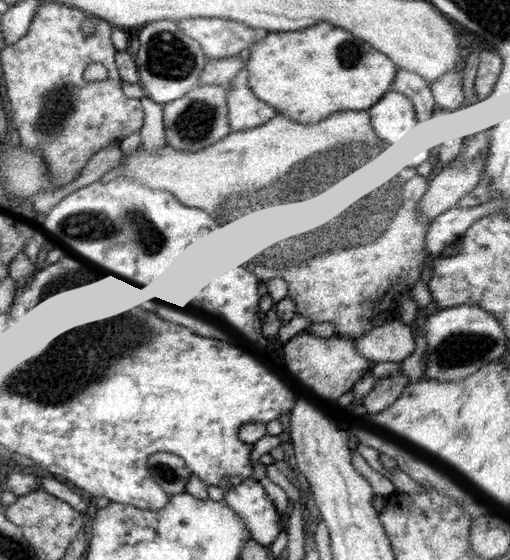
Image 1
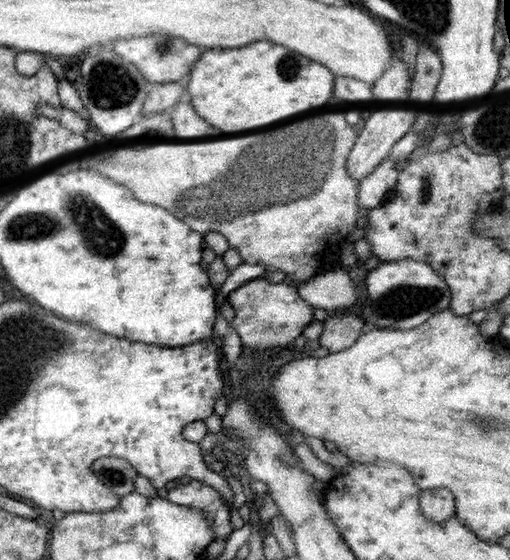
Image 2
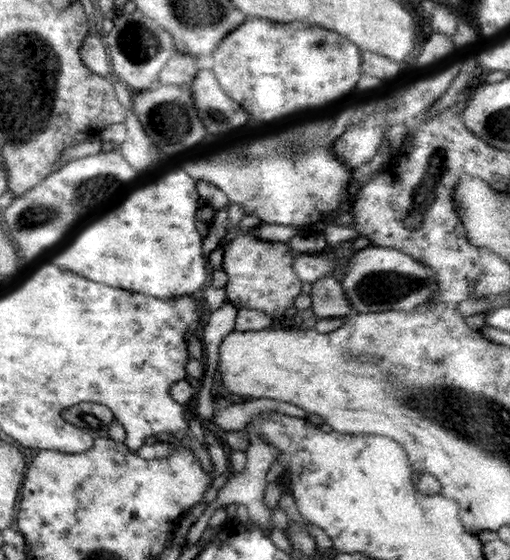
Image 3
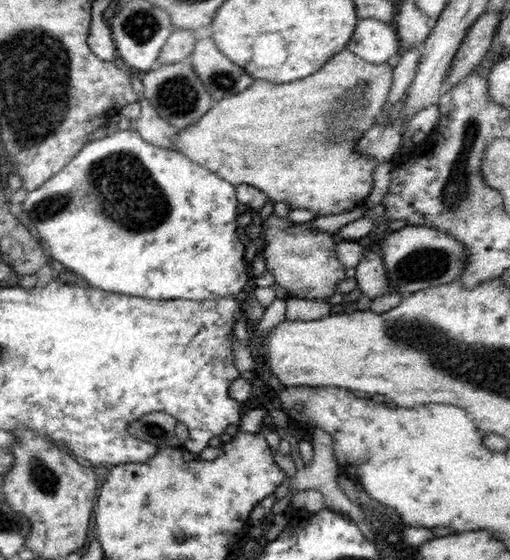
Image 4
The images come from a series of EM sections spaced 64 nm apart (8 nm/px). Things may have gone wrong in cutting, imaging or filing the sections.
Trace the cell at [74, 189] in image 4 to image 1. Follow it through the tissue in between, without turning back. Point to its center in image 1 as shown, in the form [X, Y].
[137, 254]

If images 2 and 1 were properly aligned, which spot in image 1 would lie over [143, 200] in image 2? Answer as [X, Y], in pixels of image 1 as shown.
[189, 204]

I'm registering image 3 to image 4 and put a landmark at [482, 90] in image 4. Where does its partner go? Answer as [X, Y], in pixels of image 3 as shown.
[452, 115]

